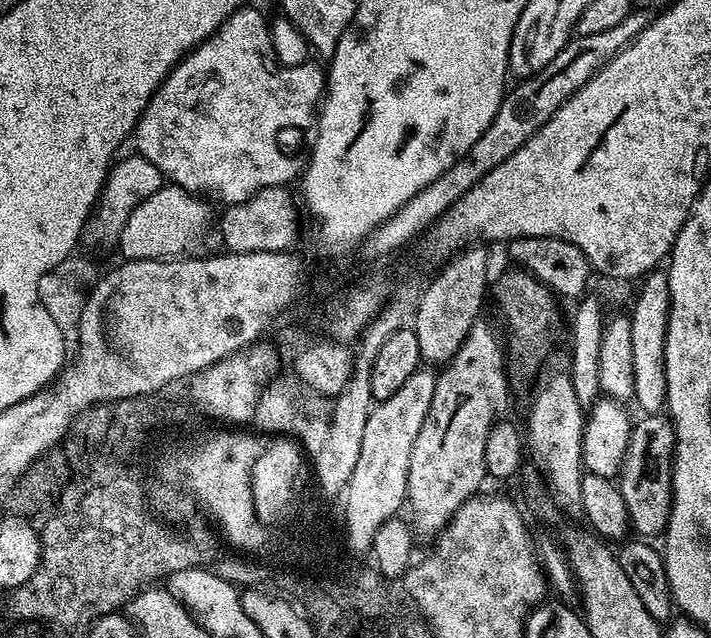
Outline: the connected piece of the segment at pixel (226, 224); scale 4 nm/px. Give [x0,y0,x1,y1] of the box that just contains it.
[220,186,301,252]

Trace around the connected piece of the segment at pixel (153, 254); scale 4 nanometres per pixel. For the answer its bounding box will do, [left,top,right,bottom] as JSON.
[118,186,208,260]

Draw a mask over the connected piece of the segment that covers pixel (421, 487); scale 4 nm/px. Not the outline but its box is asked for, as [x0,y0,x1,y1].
[407,322,508,536]

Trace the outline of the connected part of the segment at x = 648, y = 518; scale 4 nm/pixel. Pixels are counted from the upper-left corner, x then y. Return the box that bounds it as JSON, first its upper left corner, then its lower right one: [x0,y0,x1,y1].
[618,415,676,538]

